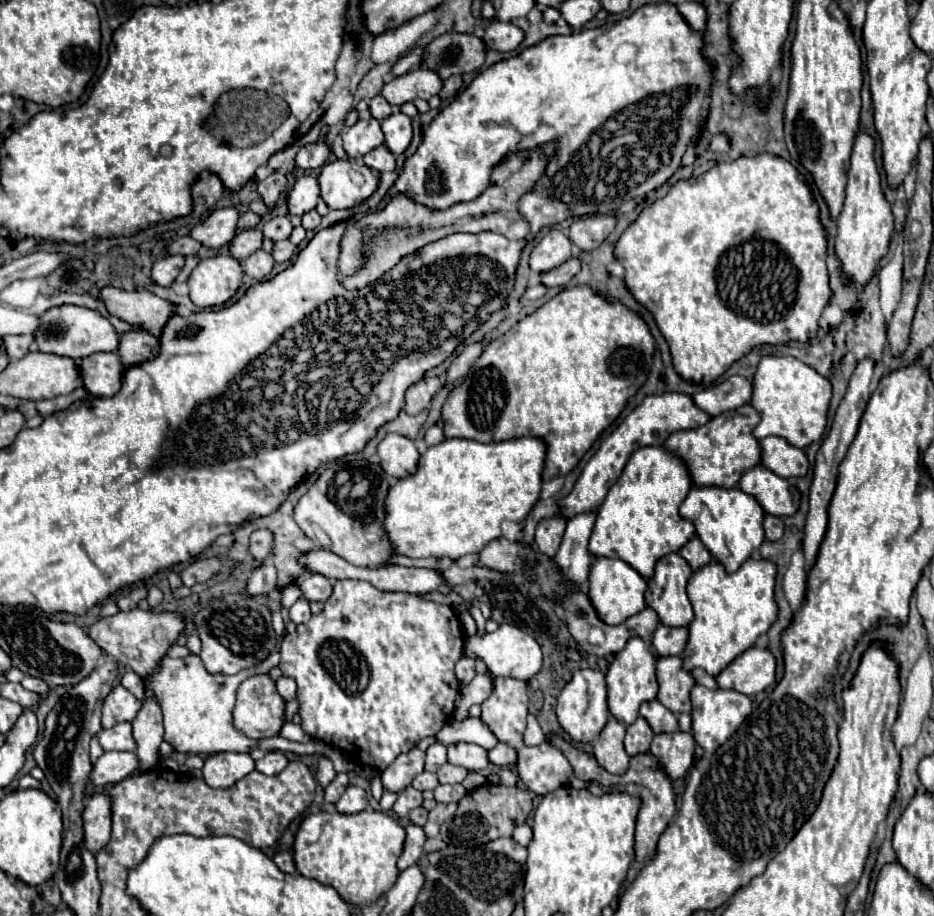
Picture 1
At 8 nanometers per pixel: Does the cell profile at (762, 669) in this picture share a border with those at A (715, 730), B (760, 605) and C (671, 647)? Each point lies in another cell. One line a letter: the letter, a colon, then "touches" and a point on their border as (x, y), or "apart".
A: touches (736, 691)
B: touches (734, 659)
C: apart

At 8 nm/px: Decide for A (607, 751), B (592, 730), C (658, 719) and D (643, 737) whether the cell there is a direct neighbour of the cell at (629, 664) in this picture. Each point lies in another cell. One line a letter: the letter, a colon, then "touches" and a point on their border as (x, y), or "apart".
A: touches (618, 720)
B: touches (606, 694)
C: touches (643, 703)
D: touches (633, 721)

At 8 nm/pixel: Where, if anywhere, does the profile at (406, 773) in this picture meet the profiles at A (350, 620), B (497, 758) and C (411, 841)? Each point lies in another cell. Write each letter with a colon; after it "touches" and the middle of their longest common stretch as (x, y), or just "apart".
A: touches (396, 758)
B: apart
C: apart

